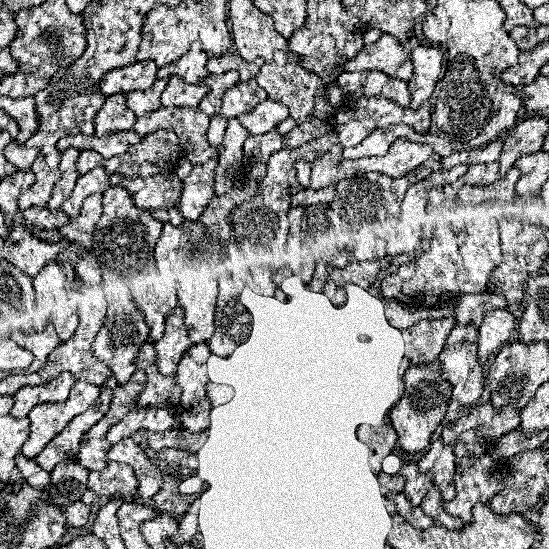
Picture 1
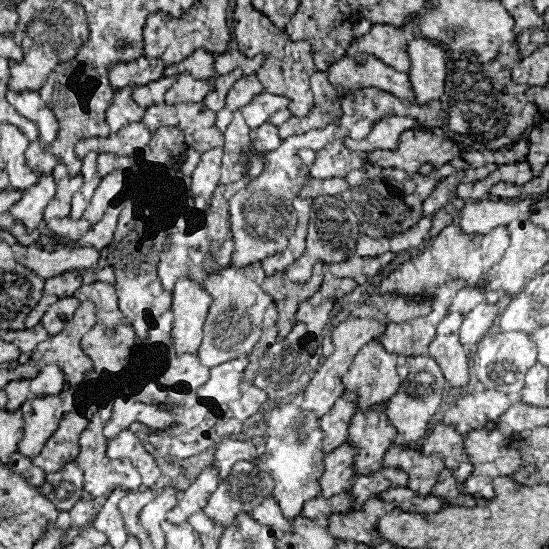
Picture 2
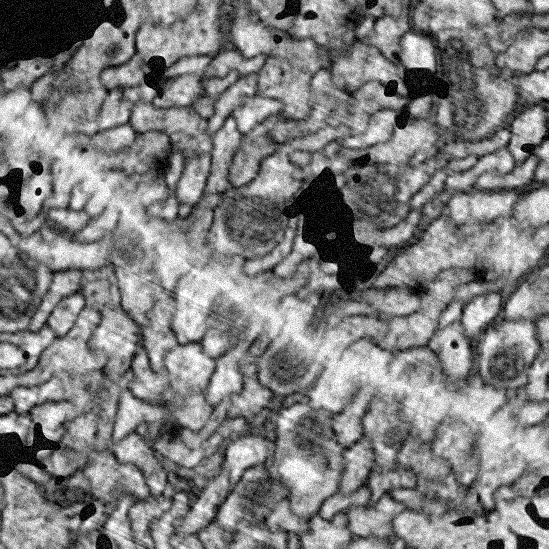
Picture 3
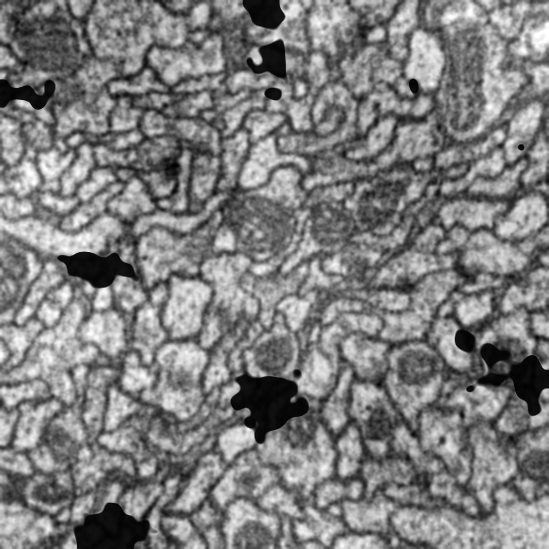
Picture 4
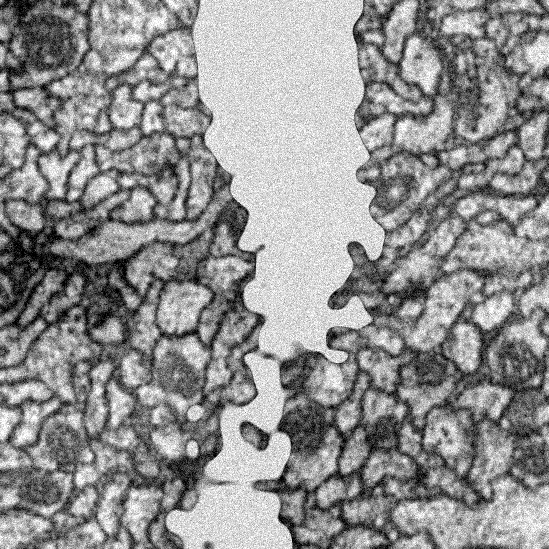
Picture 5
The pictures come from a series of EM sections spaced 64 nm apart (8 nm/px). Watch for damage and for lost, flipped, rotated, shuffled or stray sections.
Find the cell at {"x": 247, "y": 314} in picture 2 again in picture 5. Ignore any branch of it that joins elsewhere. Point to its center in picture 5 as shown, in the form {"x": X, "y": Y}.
{"x": 219, "y": 273}

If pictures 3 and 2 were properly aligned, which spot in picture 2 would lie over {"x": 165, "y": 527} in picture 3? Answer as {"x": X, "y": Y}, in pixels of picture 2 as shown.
{"x": 156, "y": 513}

